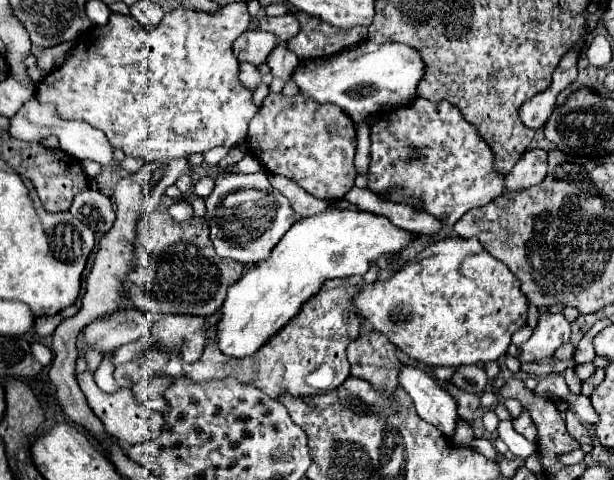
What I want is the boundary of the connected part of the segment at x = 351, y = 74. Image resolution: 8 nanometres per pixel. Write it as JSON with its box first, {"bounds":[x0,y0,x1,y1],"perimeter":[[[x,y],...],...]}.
{"bounds":[292,40,424,124],"perimeter":[[[366,40],[328,58],[302,60],[296,68],[296,74],[292,74],[292,80],[300,88],[300,94],[320,104],[332,102],[340,106],[356,124],[360,124],[368,114],[384,106],[400,108],[410,104],[416,98],[416,86],[422,78],[422,68],[424,64],[420,56],[410,46],[396,42],[372,44]]]}

